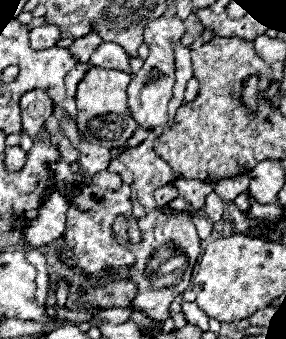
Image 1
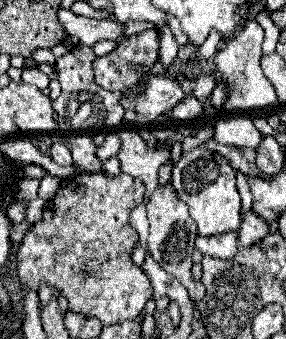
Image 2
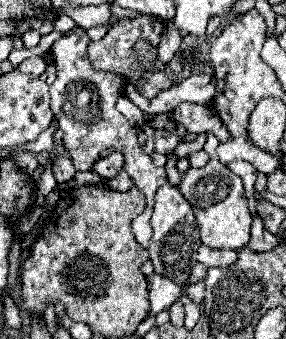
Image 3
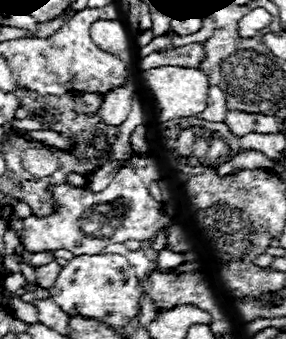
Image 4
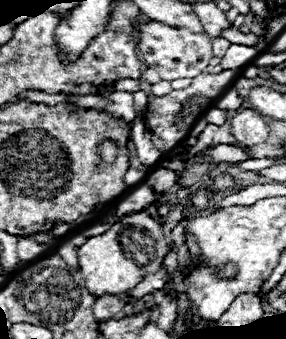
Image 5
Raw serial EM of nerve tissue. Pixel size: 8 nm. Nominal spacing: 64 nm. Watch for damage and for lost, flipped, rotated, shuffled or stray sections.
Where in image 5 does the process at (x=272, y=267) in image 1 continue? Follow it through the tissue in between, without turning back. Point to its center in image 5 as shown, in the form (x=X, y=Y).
(x=175, y=54)

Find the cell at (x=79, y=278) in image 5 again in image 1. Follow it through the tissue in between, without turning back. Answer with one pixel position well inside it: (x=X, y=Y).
(x=74, y=5)

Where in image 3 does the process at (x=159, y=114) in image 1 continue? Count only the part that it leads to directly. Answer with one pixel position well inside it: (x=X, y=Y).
(x=174, y=247)

